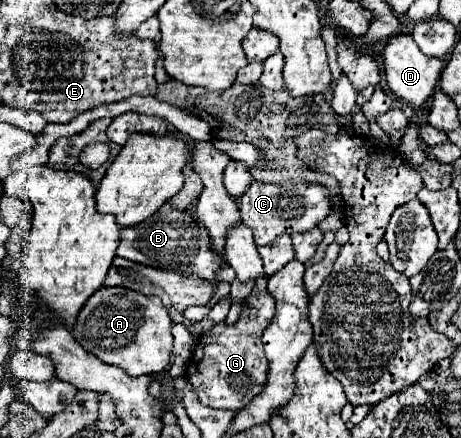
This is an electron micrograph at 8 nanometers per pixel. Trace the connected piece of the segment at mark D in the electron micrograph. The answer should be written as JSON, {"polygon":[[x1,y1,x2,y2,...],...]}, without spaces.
{"polygon":[[400,32,400,34,392,36,388,40,388,44,384,46,382,56,384,56,384,72,386,72,388,88,396,96,400,96,402,100,406,100,412,106,422,106,434,94,434,90,440,82,444,62,438,58,430,58,430,56,422,54,420,48,414,44,414,38,410,34]]}

